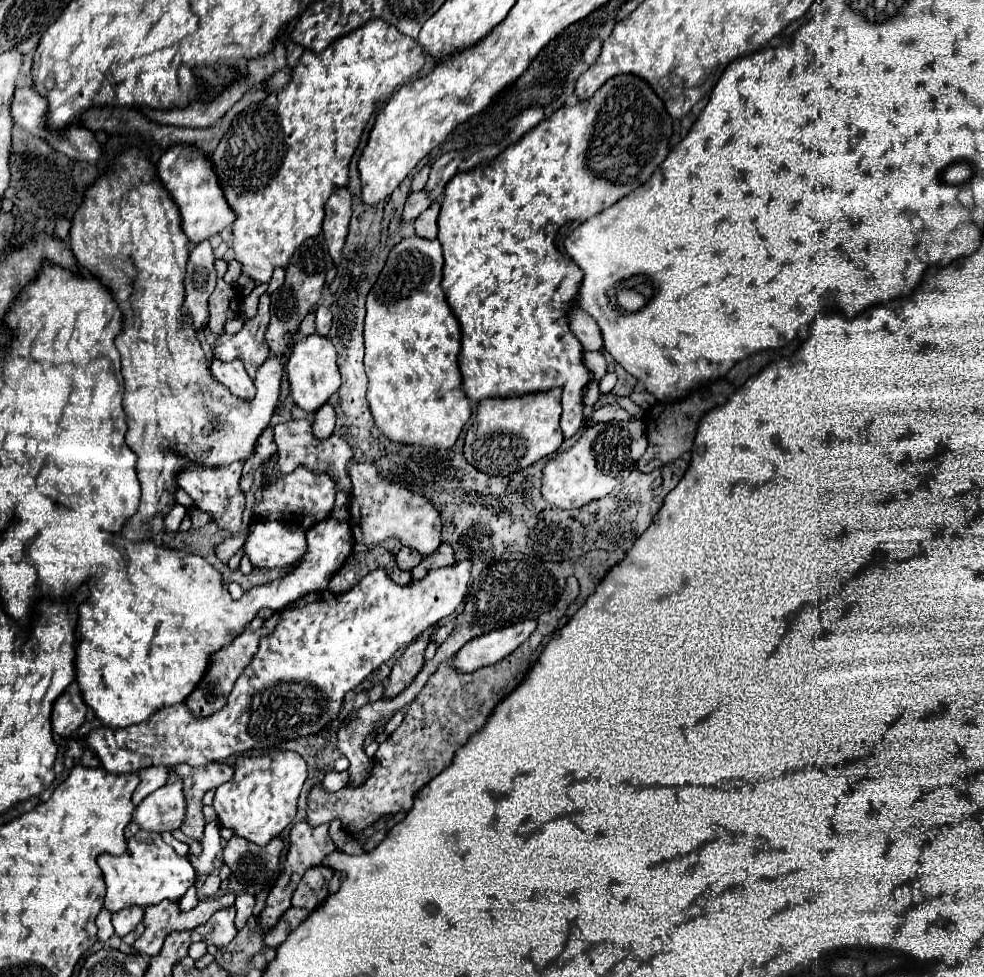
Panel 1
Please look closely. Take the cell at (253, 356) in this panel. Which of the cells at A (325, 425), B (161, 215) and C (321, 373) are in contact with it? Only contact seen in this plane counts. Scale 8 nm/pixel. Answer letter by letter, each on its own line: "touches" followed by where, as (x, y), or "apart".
A: apart
B: touches (259, 366)
C: apart

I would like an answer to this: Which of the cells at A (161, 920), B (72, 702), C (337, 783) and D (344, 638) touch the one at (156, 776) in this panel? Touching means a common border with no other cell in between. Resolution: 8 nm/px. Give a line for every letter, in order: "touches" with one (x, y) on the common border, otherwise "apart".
A: apart
B: apart
C: apart
D: touches (154, 765)

